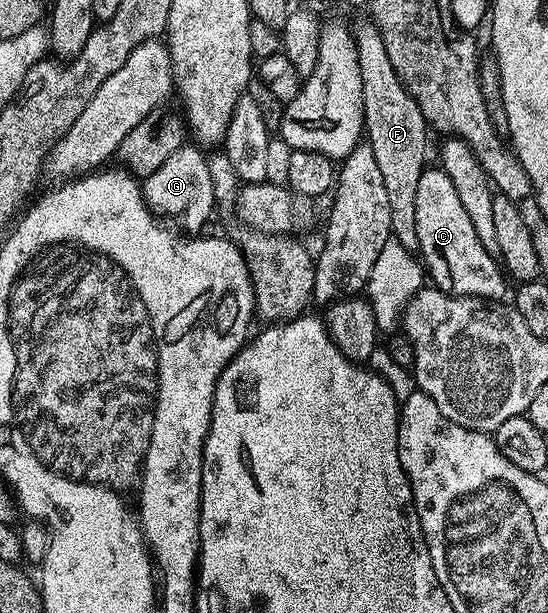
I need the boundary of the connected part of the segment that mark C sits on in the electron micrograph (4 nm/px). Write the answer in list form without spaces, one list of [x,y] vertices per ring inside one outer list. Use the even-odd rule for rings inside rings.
[[[440,169],[430,170],[423,170],[420,185],[416,185],[417,252],[428,272],[429,282],[448,295],[487,301],[505,300],[507,276],[499,260],[490,255],[480,243],[480,237],[476,237],[476,229],[472,229],[472,217],[468,217],[464,204],[456,194],[452,177]]]

